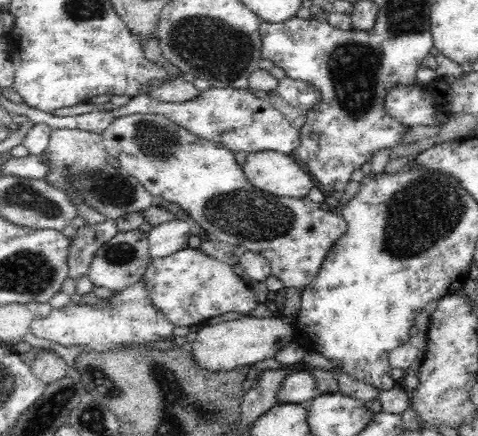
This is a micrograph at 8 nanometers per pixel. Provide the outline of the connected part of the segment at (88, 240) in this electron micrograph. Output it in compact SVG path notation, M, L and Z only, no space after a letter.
M106 219L98 224L89 224L77 230L71 238L68 252L68 274L74 281L86 275L92 258L99 249L116 234L115 219Z

